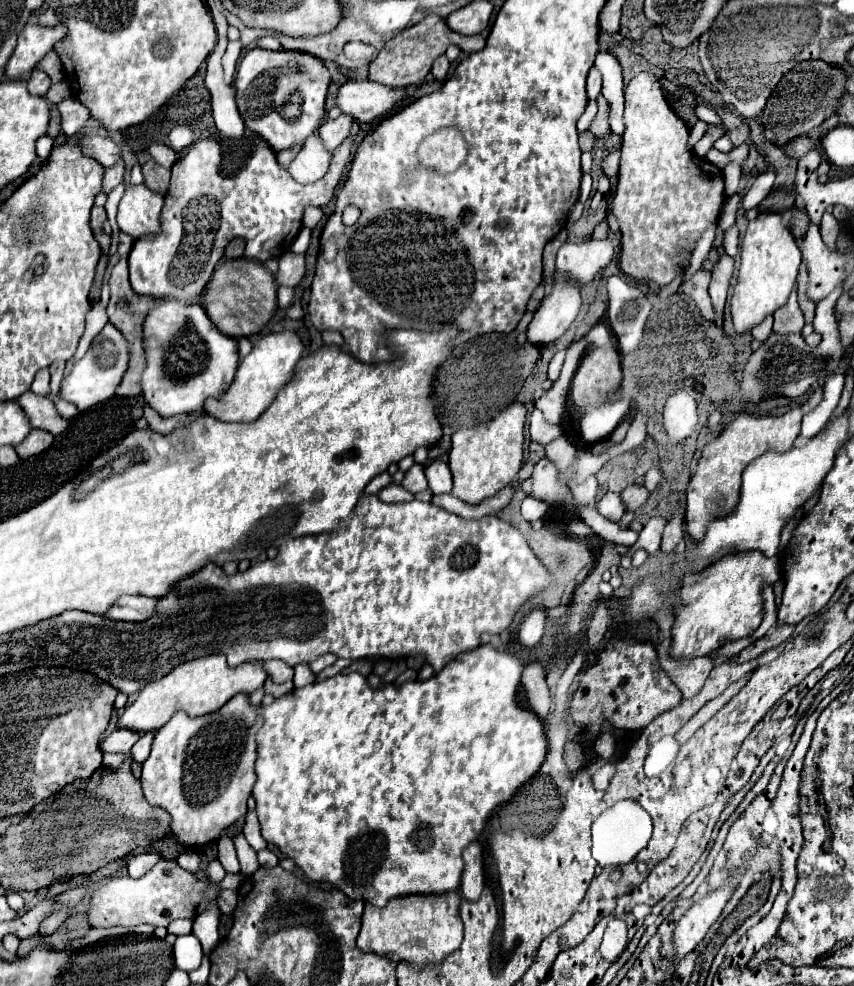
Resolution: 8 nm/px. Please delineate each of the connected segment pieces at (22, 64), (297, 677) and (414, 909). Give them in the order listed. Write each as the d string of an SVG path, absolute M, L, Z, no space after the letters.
M28 22L22 28L22 32L18 36L18 44L6 64L6 76L16 80L16 78L30 74L34 64L40 62L40 58L46 52L50 52L54 48L54 44L66 36L66 32L68 30L62 24L54 26L54 28L46 28L36 22Z
M302 664L300 668L294 668L294 678L292 678L292 682L294 682L296 688L306 686L306 684L312 684L314 680L316 680L316 676L310 672L308 664Z
M452 890L448 894L436 894L436 896L432 896L432 894L398 896L398 898L392 898L384 908L378 908L378 906L372 906L370 902L366 902L366 908L362 914L362 930L358 934L358 948L364 952L386 954L396 962L406 960L406 962L412 962L418 966L438 964L438 962L442 962L444 956L448 956L462 944L462 920L458 916L460 900L462 898L460 898L458 890Z

